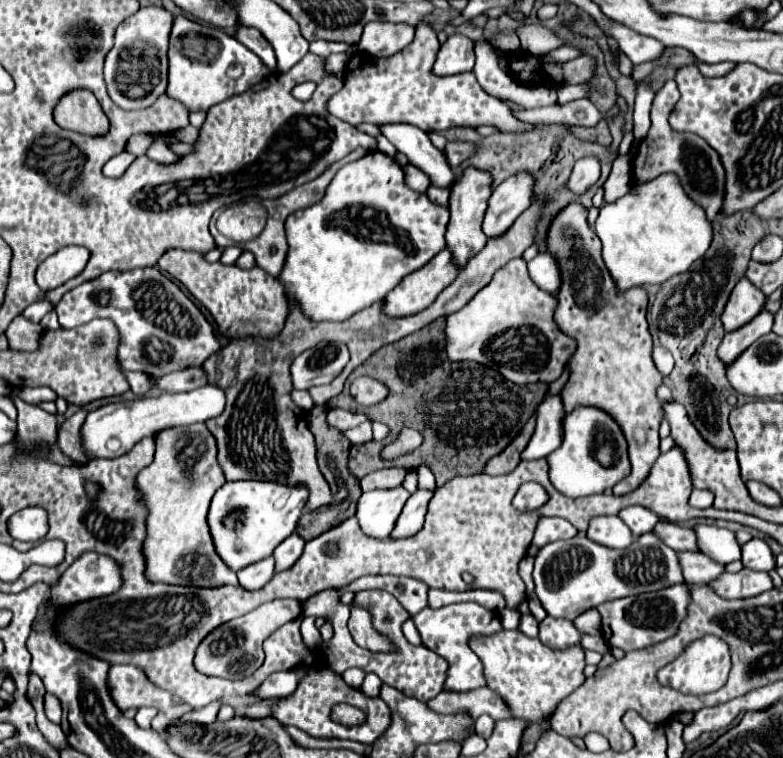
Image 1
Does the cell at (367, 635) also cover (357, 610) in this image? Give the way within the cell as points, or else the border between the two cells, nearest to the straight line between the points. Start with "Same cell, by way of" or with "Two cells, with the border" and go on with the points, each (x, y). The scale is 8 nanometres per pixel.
Same cell, by way of (362, 623)

